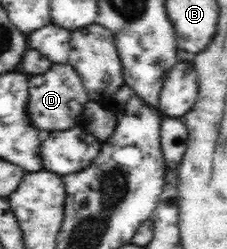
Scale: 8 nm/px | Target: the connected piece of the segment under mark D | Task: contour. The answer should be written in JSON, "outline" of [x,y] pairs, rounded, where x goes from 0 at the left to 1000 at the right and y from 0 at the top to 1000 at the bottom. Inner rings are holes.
{"outline":[[[238,261],[203,305],[137,301],[123,317],[128,402],[119,466],[137,474],[137,502],[176,522],[300,522],[361,494],[379,454],[379,418],[396,406],[366,325],[317,261]]]}

